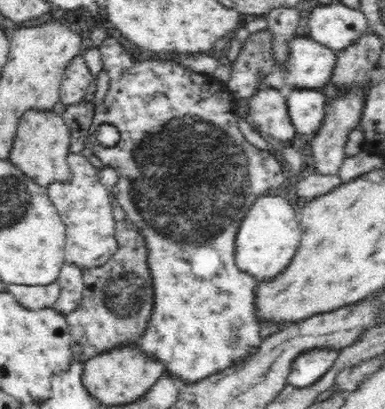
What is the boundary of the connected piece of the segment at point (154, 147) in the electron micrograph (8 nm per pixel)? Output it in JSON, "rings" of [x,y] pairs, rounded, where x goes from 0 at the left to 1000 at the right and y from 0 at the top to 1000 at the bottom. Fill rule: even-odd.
{"rings":[[[281,90],[262,103],[255,120],[265,137],[265,166],[281,181],[286,198],[273,244],[268,244],[265,257],[249,264],[249,279],[242,284],[221,350],[234,357],[244,379],[262,391],[270,406],[283,406],[301,416],[306,425],[301,443],[306,447],[291,455],[286,477],[304,484],[309,504],[327,518],[327,533],[351,545],[374,582],[377,609],[384,614],[382,641],[395,675],[400,736],[392,778],[361,831],[361,844],[384,868],[413,878],[429,892],[429,905],[439,907],[444,917],[465,922],[483,939],[506,936],[525,924],[538,924],[577,907],[579,900],[610,895],[610,885],[621,888],[621,880],[631,883],[647,868],[662,866],[678,841],[675,785],[668,782],[662,748],[662,707],[670,689],[660,672],[621,658],[618,643],[610,641],[610,577],[618,572],[616,553],[629,548],[631,533],[639,531],[662,489],[675,479],[691,477],[704,465],[732,462],[735,445],[745,445],[740,435],[751,430],[751,423],[743,423],[743,411],[714,389],[709,377],[662,359],[631,335],[616,306],[616,293],[621,291],[616,281],[616,244],[590,218],[587,205],[527,178],[504,176],[465,154],[455,154],[444,142],[356,147],[351,134],[358,134],[361,127],[348,127],[340,117],[319,112],[299,93]],[[262,303],[291,303],[304,311],[312,342],[299,357],[273,359],[247,337],[247,320]]]}

